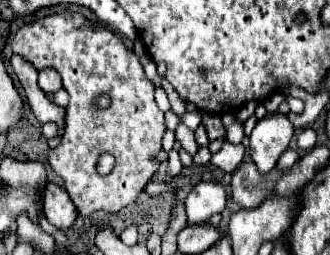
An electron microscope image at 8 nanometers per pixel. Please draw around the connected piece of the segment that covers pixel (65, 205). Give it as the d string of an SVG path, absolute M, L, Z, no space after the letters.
M46 183L42 203L44 203L44 215L54 227L58 227L62 231L72 229L78 211L76 211L68 191L64 191L64 187L60 187L56 183Z

